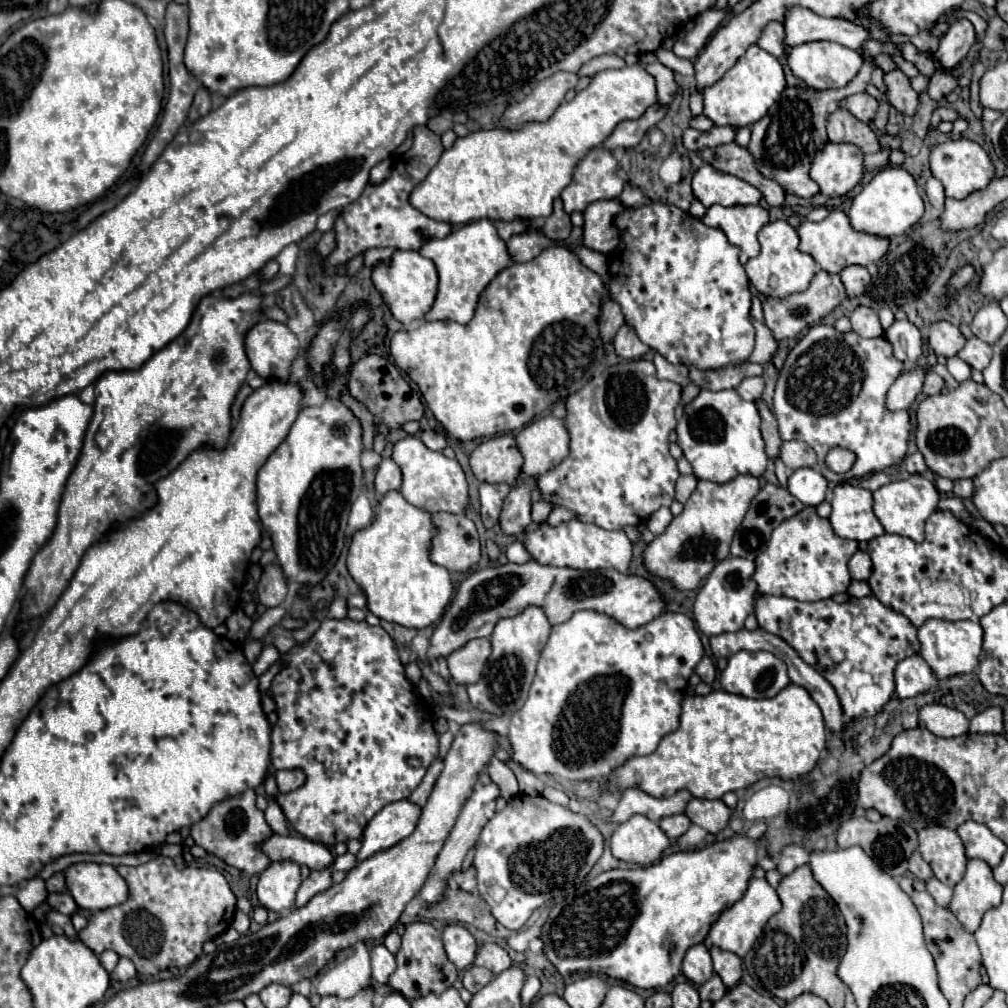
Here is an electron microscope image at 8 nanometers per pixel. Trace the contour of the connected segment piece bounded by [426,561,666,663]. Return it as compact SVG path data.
M528 561L524 565L506 563L486 567L484 571L478 569L460 583L454 601L450 603L430 637L426 661L432 663L440 657L448 657L452 651L460 649L470 639L490 637L498 619L514 617L526 605L544 607L546 617L552 625L570 619L570 615L580 609L606 613L630 629L646 625L654 617L666 613L666 601L662 599L662 593L654 587L652 581L640 575L628 575L614 569L578 571L572 567L542 565L538 561Z

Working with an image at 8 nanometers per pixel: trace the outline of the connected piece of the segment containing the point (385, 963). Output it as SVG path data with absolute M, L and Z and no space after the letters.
M374 945L372 951L372 979L378 983L386 983L388 977L394 973L396 969L396 961L394 955L386 949L386 945Z

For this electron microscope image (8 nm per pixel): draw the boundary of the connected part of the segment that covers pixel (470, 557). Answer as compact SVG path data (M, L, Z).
M434 513L436 535L430 545L430 561L448 571L468 571L480 561L480 541L476 525L466 515Z

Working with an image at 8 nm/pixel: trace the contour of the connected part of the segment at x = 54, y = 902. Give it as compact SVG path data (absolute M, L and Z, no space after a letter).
M48 893L48 897L46 897L46 903L52 907L52 909L56 909L56 911L60 911L60 913L64 913L64 915L72 915L72 913L76 913L76 903L74 903L74 899L70 897L70 893Z

